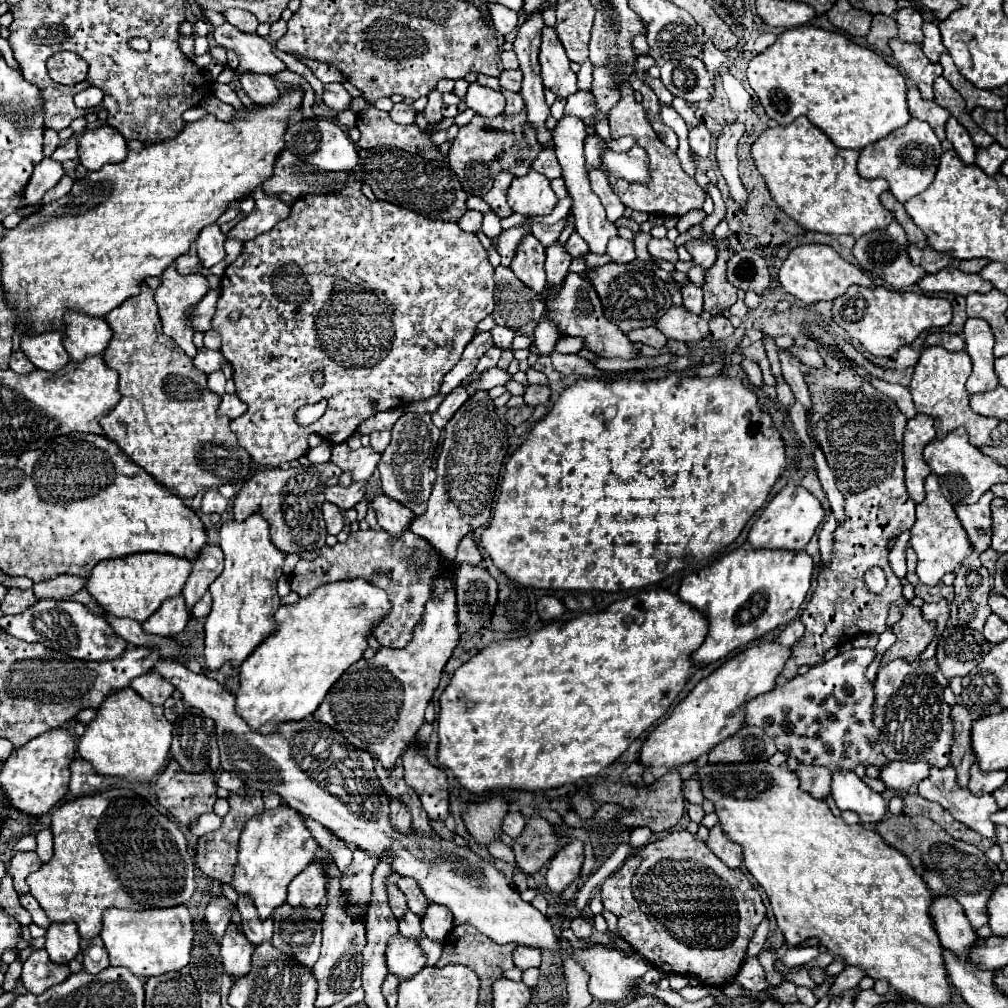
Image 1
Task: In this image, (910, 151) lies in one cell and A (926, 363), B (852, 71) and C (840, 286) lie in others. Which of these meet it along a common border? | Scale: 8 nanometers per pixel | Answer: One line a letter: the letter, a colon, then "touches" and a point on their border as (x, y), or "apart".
A: apart
B: touches (887, 135)
C: apart

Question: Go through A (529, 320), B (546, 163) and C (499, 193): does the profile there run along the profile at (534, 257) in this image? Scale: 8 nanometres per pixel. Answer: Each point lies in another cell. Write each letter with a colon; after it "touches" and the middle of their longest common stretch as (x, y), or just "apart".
A: touches (523, 281)
B: apart
C: apart

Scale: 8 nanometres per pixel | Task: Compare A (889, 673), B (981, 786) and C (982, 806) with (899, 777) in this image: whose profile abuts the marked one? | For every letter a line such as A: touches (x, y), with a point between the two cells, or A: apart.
A: touches (911, 760)
B: apart
C: touches (927, 777)

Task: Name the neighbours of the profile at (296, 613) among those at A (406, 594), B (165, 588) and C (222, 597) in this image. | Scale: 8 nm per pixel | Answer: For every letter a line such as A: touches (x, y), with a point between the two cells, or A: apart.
A: touches (365, 580)
B: apart
C: touches (264, 640)

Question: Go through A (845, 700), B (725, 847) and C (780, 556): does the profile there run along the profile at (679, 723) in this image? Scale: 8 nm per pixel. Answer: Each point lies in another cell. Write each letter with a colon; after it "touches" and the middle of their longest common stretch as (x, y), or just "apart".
A: touches (753, 699)
B: apart
C: touches (752, 643)

